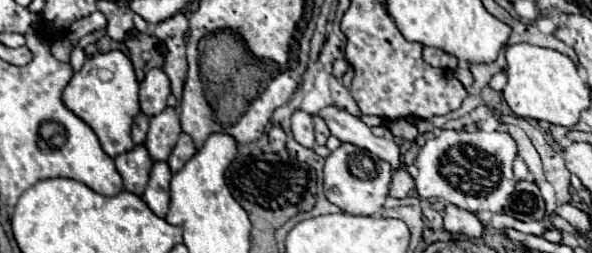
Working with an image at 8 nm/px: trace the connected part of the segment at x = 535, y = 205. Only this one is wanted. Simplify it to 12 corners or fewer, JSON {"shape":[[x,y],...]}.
{"shape":[[518,181],[506,215],[536,221],[546,215],[534,183]]}

